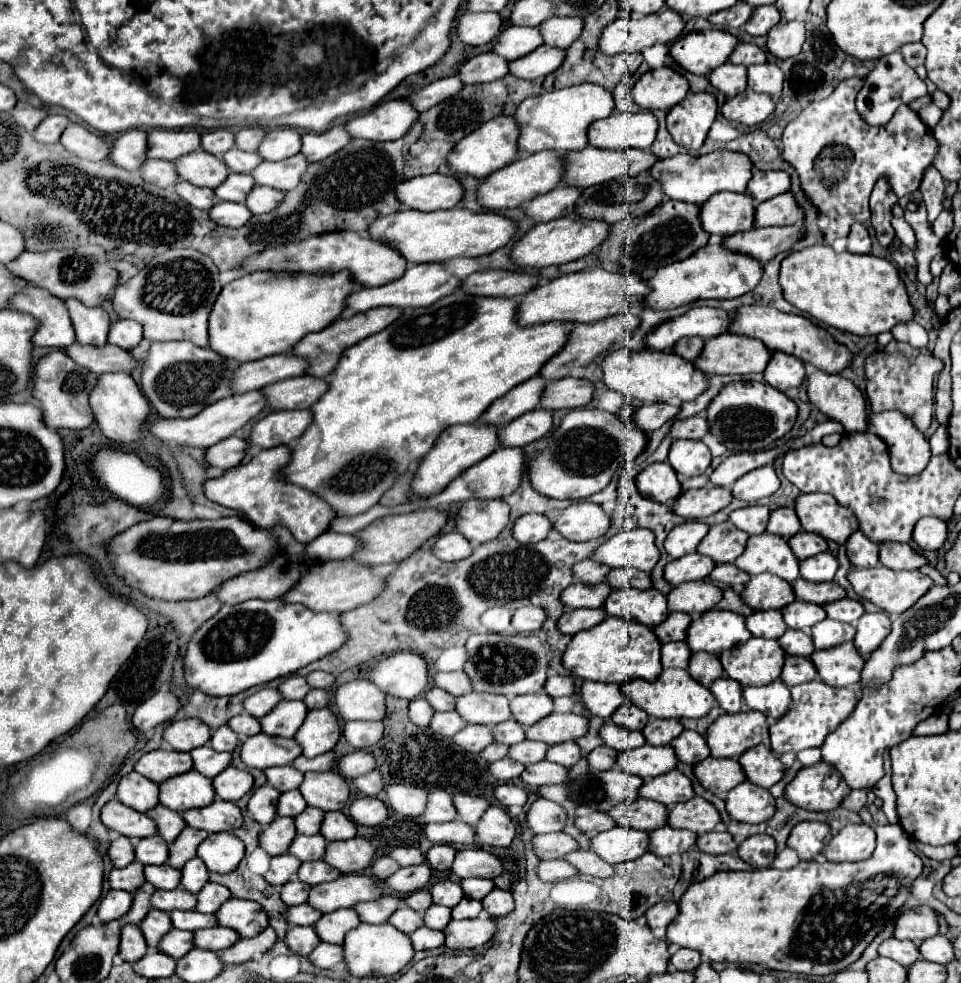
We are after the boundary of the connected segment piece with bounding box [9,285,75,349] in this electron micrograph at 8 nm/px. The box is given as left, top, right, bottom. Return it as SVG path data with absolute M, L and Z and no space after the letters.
M27 285L25 289L21 289L21 293L13 295L9 307L21 313L29 313L39 321L39 327L31 337L33 345L63 349L75 343L75 331L65 303L59 297L53 297L47 289Z

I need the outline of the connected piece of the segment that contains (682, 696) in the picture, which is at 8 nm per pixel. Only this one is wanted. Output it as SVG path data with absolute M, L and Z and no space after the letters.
M665 669L657 681L643 681L643 679L633 679L623 685L623 693L629 701L633 701L639 709L647 711L651 717L661 717L661 719L699 719L709 713L713 707L715 699L707 687L697 683L685 669Z

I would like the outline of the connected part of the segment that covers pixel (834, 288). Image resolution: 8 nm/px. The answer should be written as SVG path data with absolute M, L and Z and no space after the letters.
M823 243L793 251L781 263L779 285L783 297L799 311L811 315L819 323L853 335L879 335L891 331L899 321L913 319L913 307L897 267L871 253L835 253Z

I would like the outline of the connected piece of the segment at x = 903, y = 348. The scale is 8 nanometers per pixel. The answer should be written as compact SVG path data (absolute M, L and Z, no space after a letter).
M891 341L887 345L877 345L873 353L865 359L865 397L871 413L899 411L909 417L915 427L925 433L933 419L933 377L941 371L941 359L925 349L913 349L901 341Z

